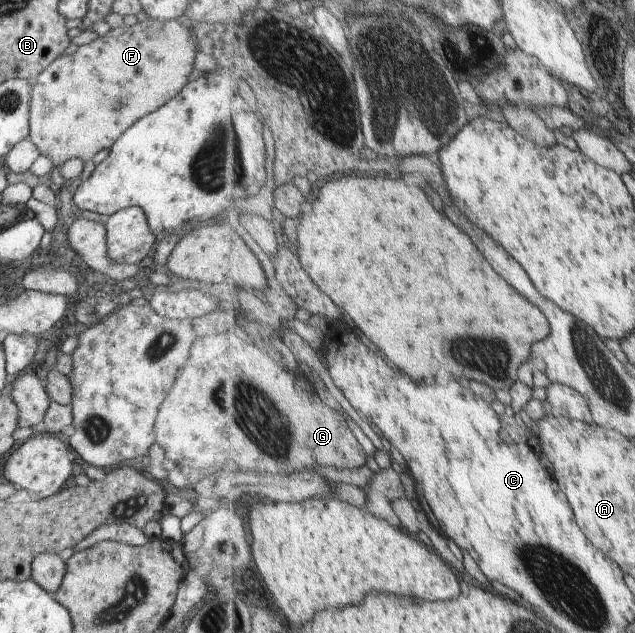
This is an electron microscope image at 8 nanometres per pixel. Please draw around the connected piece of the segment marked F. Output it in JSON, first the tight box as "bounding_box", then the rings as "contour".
{"bounding_box":[28,18,204,167],"contour":[[[149,18],[131,26],[122,24],[103,36],[78,46],[71,54],[59,55],[35,79],[30,94],[28,139],[58,167],[69,158],[87,161],[103,148],[109,148],[117,137],[137,119],[152,113],[177,94],[193,69],[193,57],[204,44],[201,32],[191,32],[175,19],[153,21]]]}

